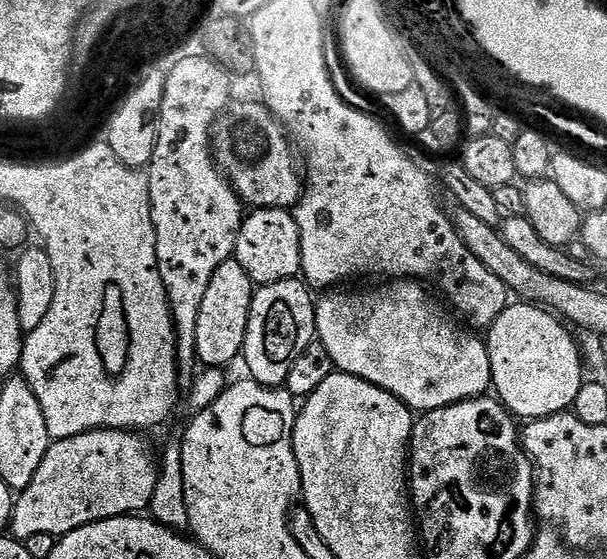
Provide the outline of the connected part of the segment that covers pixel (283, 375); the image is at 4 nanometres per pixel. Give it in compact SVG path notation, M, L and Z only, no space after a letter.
M300 278L266 284L253 291L242 353L251 379L267 388L287 385L294 362L317 339L316 300L311 294L309 285Z

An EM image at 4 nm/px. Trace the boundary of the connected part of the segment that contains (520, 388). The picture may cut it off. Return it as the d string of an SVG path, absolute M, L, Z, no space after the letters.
M512 302L487 329L491 387L500 403L521 421L569 411L585 384L580 348L564 327L565 321L546 308L527 302Z

